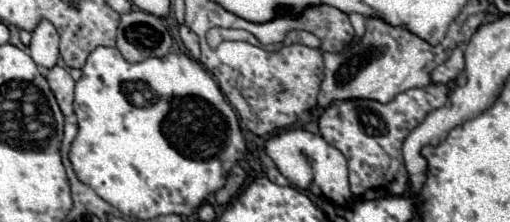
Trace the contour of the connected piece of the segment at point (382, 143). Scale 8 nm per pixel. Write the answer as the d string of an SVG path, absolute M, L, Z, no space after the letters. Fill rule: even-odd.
M430 83L420 89L404 91L384 105L372 99L344 99L332 101L322 111L318 119L320 135L346 157L350 191L358 199L402 195L408 191L408 171L402 157L402 143L408 133L424 121L426 113L442 107L446 101L448 87L444 83Z

